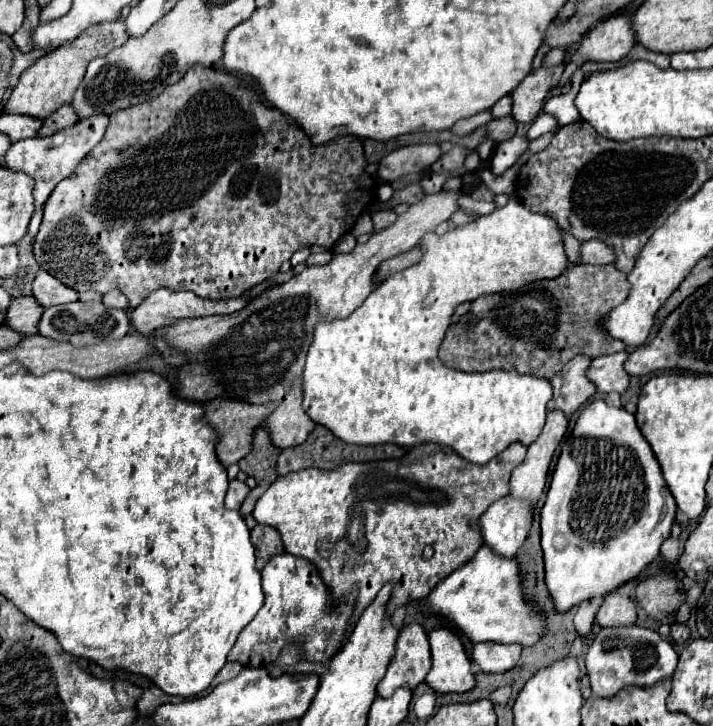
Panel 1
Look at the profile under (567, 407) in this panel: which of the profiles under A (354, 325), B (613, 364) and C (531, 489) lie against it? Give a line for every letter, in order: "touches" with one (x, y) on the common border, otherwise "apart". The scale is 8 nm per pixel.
A: touches (552, 393)
B: touches (589, 378)
C: touches (559, 410)

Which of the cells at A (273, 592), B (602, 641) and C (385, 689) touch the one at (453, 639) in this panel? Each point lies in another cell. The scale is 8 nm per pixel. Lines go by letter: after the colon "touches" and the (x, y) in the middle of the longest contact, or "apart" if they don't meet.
A: apart
B: apart
C: touches (431, 656)

